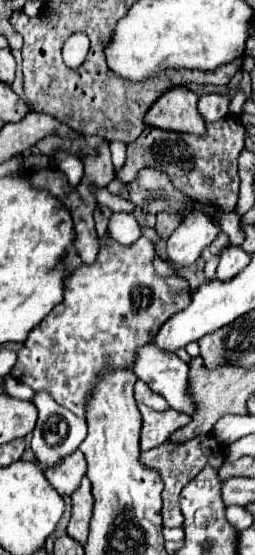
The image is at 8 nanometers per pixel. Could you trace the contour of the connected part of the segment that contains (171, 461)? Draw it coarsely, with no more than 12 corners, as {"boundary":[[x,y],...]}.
{"boundary":[[211,433],[143,451],[165,483],[163,525],[181,527],[181,489],[205,465],[218,470]]}

